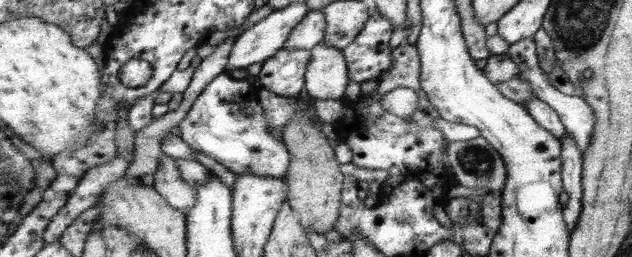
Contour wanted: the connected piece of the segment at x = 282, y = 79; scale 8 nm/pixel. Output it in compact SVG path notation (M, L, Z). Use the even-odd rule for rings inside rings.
M281 49L273 56L267 57L261 62L261 71L256 76L260 80L263 88L275 94L298 98L301 90L305 86L305 69L310 59L310 49L285 50Z

